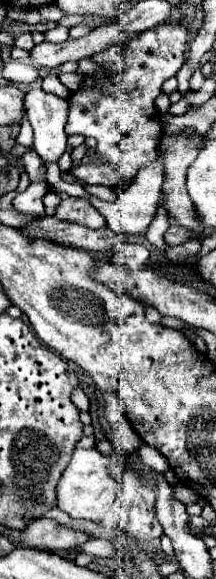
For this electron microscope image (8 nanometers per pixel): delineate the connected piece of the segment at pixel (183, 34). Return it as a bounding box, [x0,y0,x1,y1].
[65,22,189,188]

